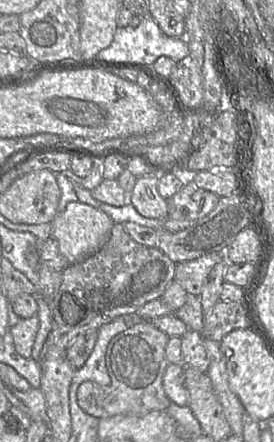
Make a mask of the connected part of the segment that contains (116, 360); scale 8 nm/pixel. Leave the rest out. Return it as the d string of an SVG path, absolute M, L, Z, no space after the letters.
M151 321L138 323L115 336L108 344L105 355L111 383L109 386L100 386L91 381L83 382L77 390L77 403L80 408L98 419L117 415L142 416L151 411L165 411L170 404L162 385L164 370L168 364L165 354L168 341L169 336L154 327Z

